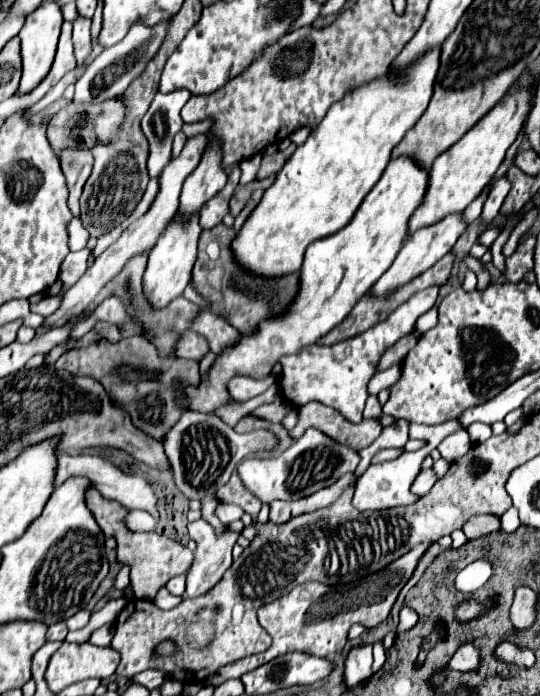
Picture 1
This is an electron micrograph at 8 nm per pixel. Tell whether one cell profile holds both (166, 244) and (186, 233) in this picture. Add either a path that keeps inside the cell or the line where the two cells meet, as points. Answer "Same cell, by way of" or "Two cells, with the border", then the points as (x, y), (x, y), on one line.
Same cell, by way of (173, 233)

